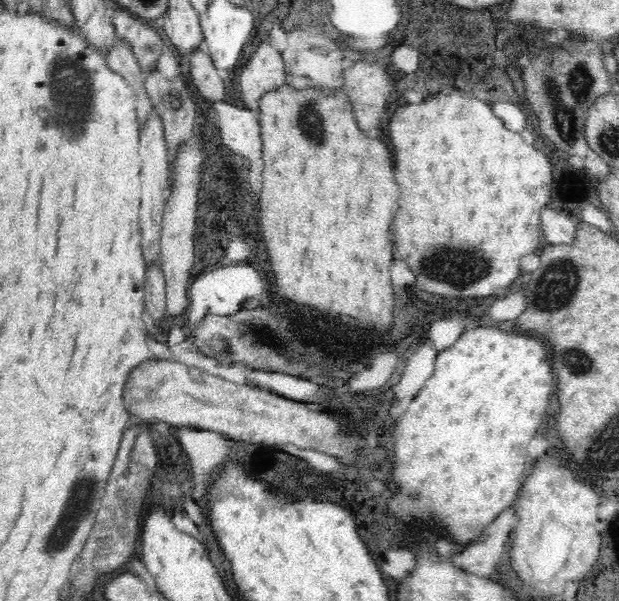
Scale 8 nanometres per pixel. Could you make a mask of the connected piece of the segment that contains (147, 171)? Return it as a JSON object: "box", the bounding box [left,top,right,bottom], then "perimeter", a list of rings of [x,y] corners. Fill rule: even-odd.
{"box":[138,113,170,267],"perimeter":[[[157,113],[140,127],[140,144],[138,145],[139,155],[142,161],[140,178],[141,186],[141,203],[139,212],[139,225],[141,230],[141,247],[143,257],[145,257],[146,267],[151,267],[160,261],[160,245],[162,236],[162,219],[164,216],[164,205],[168,189],[168,176],[170,167],[167,153],[167,144],[165,141],[165,132],[161,118]]]}

